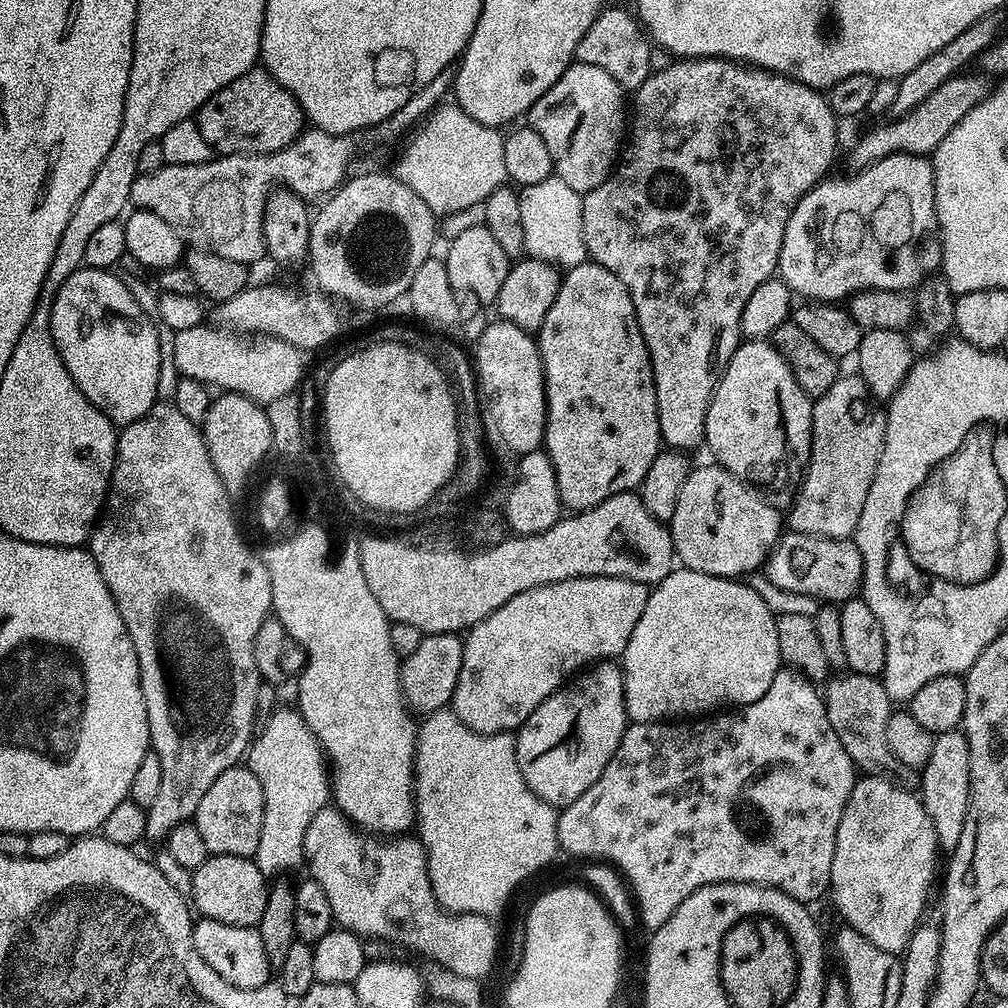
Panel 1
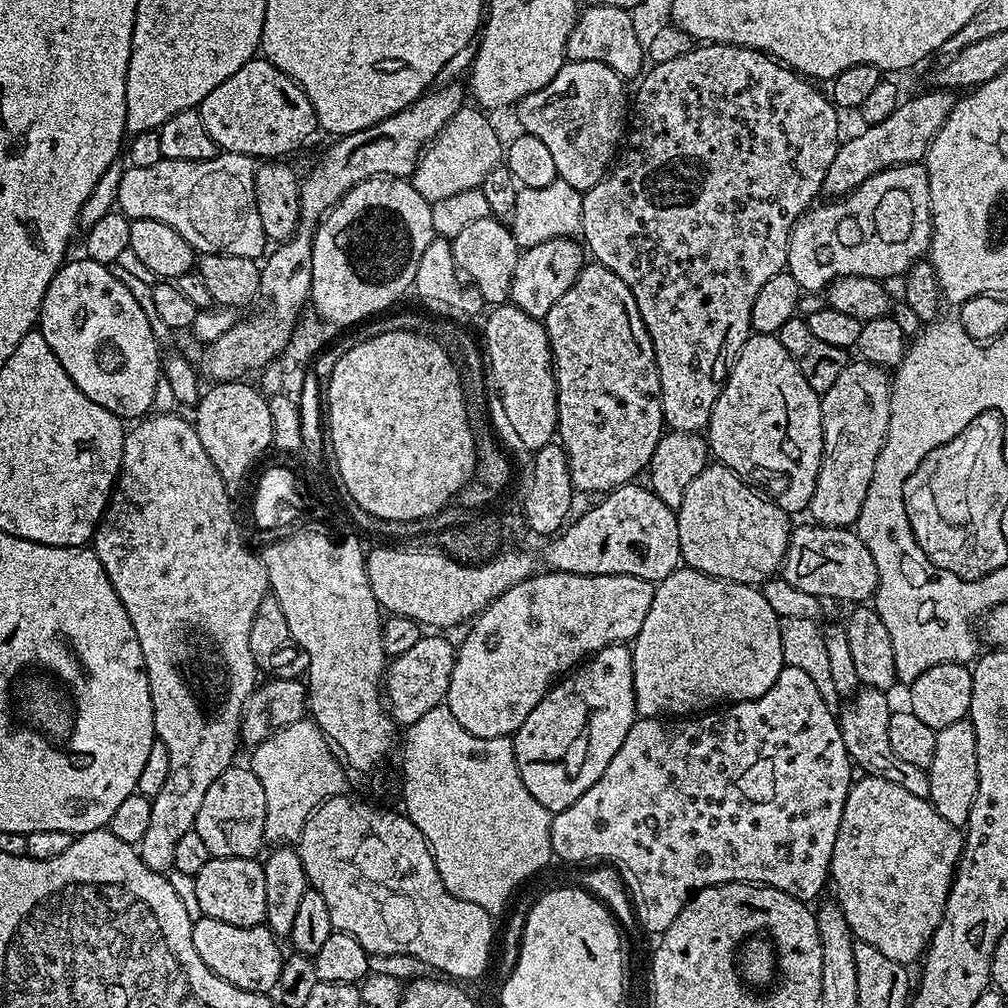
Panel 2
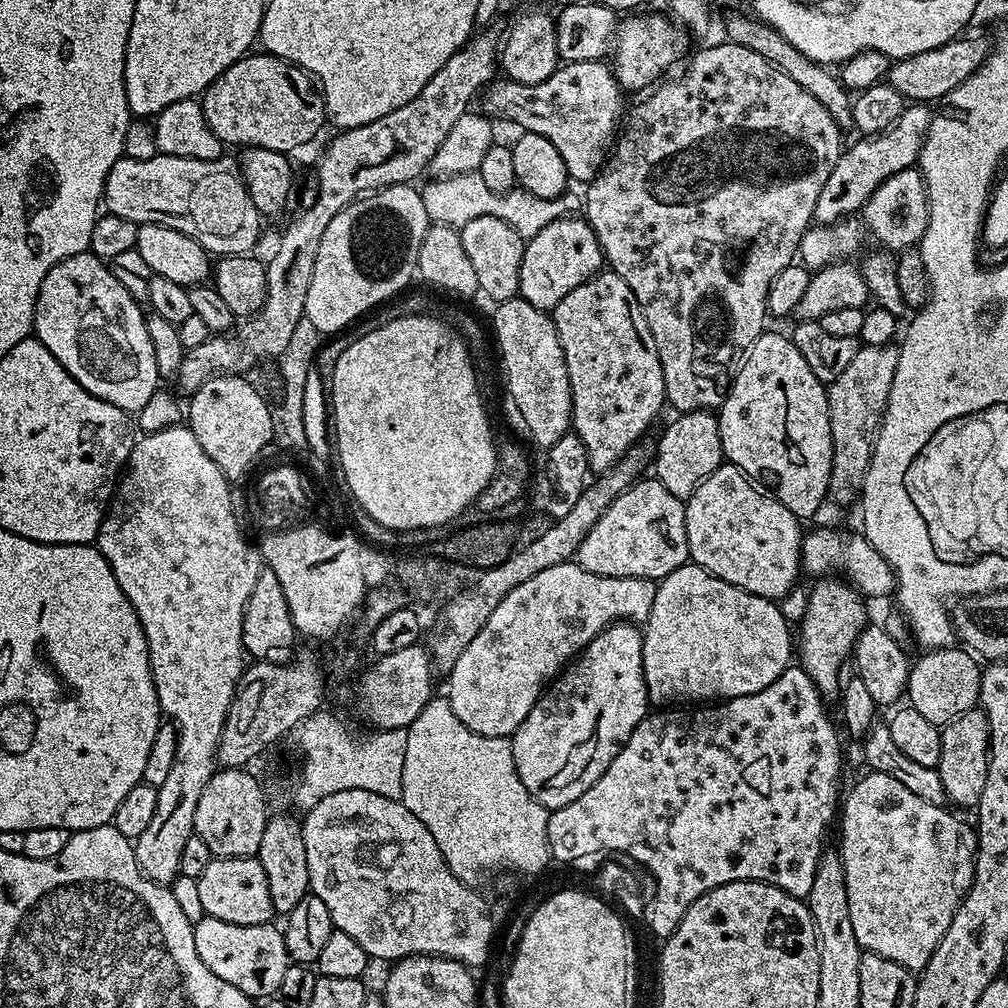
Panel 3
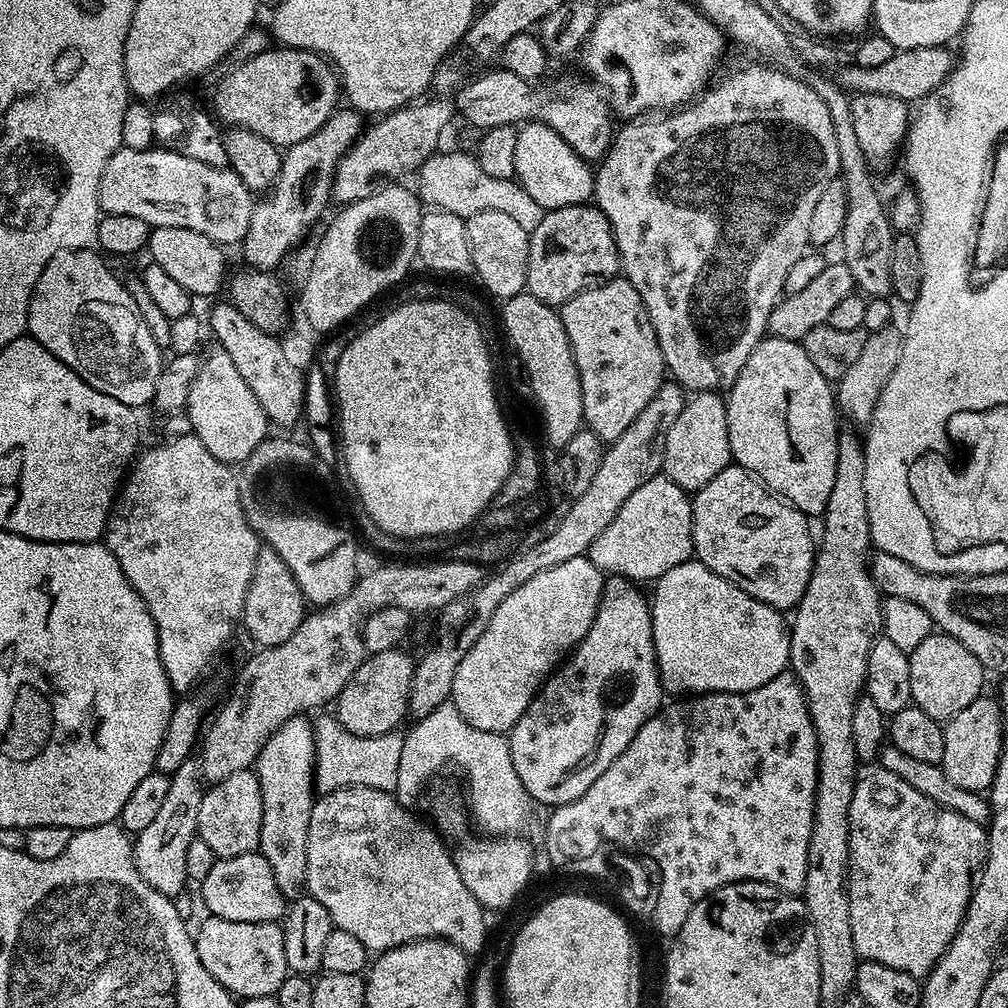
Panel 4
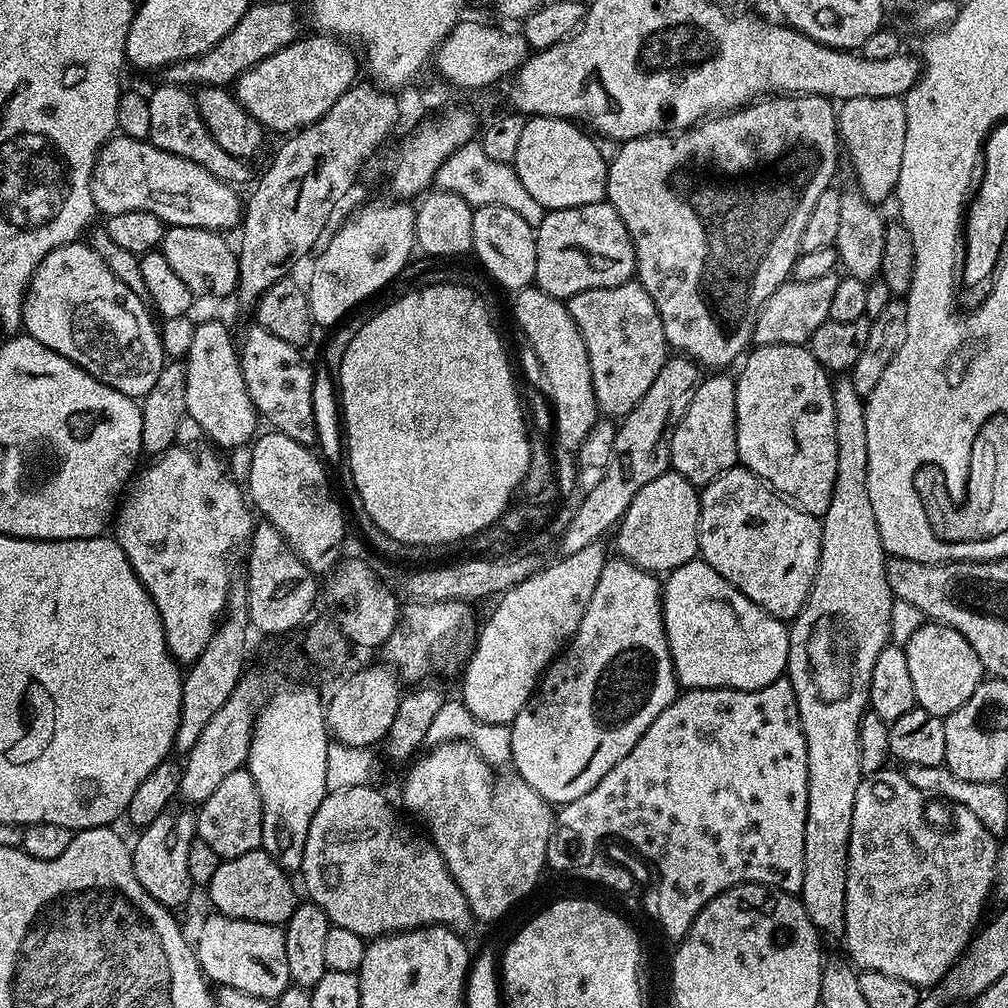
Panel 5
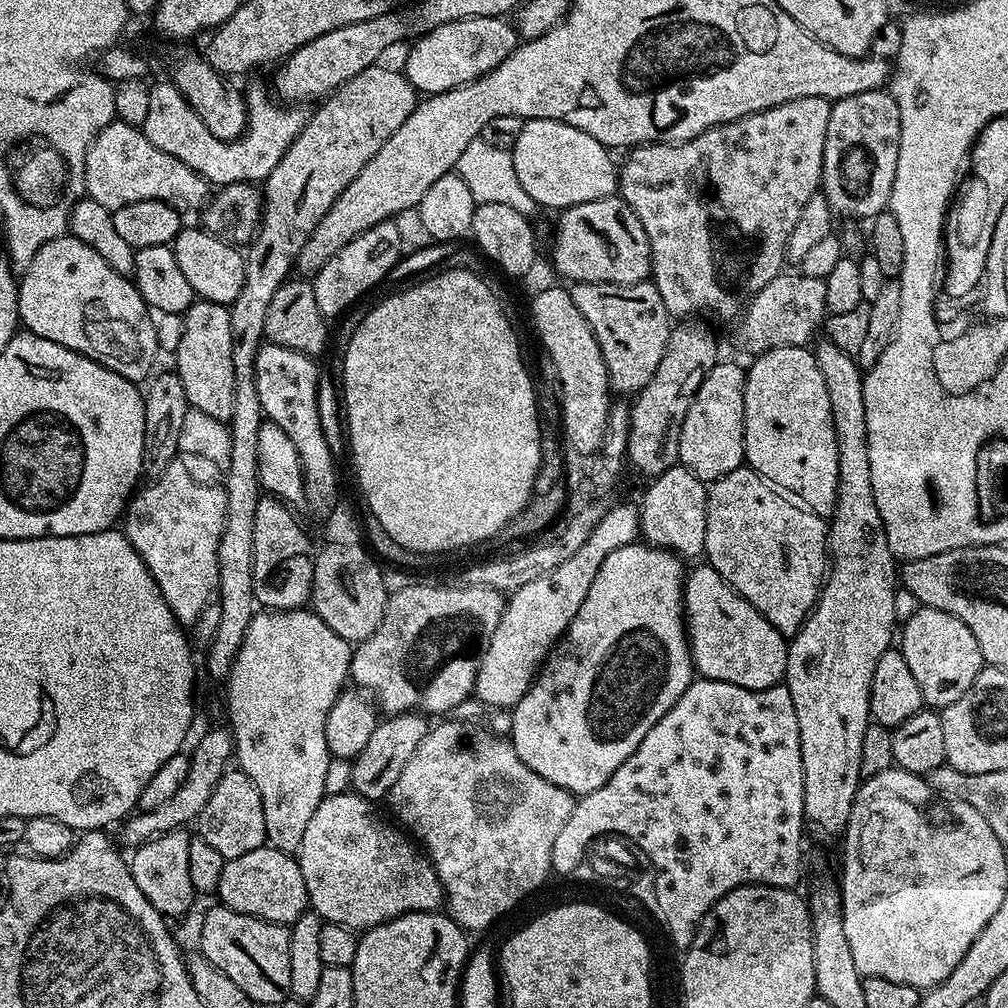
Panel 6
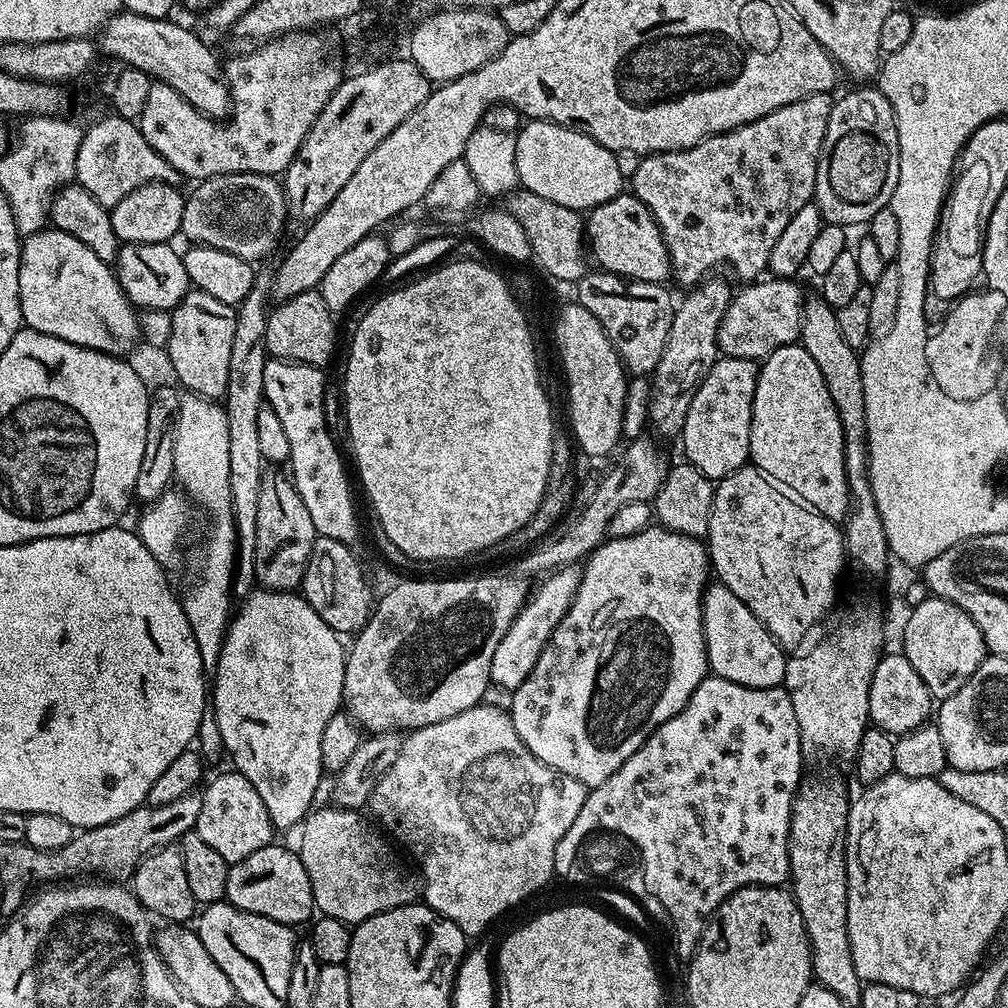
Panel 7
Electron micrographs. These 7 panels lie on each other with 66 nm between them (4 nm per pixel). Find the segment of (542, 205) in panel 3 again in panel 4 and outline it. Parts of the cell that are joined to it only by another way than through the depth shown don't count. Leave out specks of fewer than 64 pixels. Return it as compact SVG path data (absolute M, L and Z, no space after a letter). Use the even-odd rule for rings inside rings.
M443 152L429 156L414 176L420 183L418 195L429 209L441 208L465 218L482 210L502 210L502 214L510 214L510 218L516 219L529 234L538 222L542 222L546 209L538 206L538 202L534 202L534 198L530 198L530 194L526 194L524 187L515 179L490 178L490 174L478 166L475 155Z

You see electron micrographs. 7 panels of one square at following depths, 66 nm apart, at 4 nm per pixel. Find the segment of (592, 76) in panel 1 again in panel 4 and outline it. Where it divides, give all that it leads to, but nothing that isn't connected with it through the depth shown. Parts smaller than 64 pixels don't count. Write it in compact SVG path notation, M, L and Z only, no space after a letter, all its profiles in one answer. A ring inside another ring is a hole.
M498 68L472 82L465 81L453 95L453 104L457 115L476 127L476 130L529 122L548 125L580 157L596 162L608 151L614 127L610 124L612 114L603 93L591 81L585 81L576 80L572 86L561 89L536 88L540 86L508 69Z

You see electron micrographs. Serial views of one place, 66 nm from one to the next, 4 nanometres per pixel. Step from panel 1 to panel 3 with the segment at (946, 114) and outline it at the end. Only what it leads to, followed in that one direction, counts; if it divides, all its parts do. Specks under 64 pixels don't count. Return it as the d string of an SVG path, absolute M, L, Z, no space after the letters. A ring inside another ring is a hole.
M924 102L909 103L888 128L876 135L860 138L857 144L852 144L849 148L847 145L841 151L834 170L830 170L830 178L826 178L826 183L822 186L822 194L818 194L818 203L814 206L812 218L817 225L831 226L841 223L851 212L859 213L876 187L886 182L886 178L913 167L919 161L933 118L933 113L928 112L928 108L929 105Z

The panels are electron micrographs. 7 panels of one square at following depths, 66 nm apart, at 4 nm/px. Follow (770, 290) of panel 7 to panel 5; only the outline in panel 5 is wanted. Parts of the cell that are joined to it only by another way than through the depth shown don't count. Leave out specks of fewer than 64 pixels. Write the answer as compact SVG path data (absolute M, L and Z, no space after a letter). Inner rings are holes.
M836 272L822 274L822 278L813 278L811 282L788 279L766 302L760 307L756 315L753 341L762 344L803 344L811 341L814 330L828 320L830 302L834 299L834 290L838 290L840 276Z

